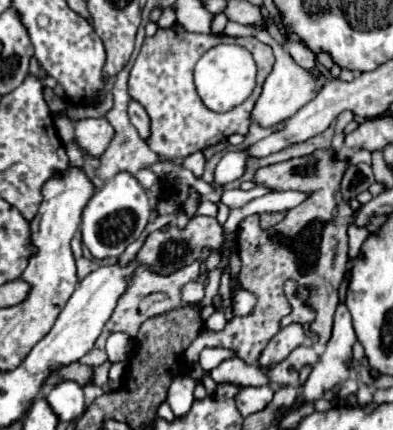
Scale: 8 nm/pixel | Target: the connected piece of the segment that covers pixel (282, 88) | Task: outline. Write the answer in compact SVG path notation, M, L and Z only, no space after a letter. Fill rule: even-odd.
M229 21L224 30L224 34L232 37L253 36L259 41L270 44L272 50L274 50L274 58L276 58L274 68L272 68L272 72L268 74L268 78L266 78L266 82L264 82L262 96L258 98L256 108L254 108L254 112L252 112L252 120L258 122L260 126L270 128L270 126L274 126L274 124L278 124L278 122L282 122L282 120L288 120L288 118L294 116L302 106L306 106L310 100L314 100L314 96L322 90L322 86L324 86L324 82L326 82L324 74L322 74L318 68L306 70L306 68L298 66L298 64L292 60L292 56L290 56L272 36L268 36L268 32L266 32L265 29L248 28L236 22Z

